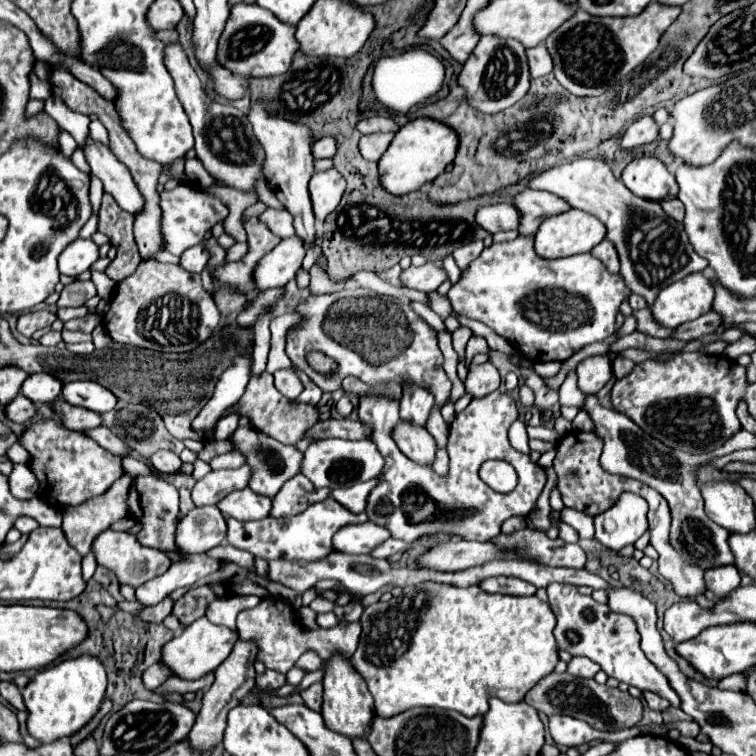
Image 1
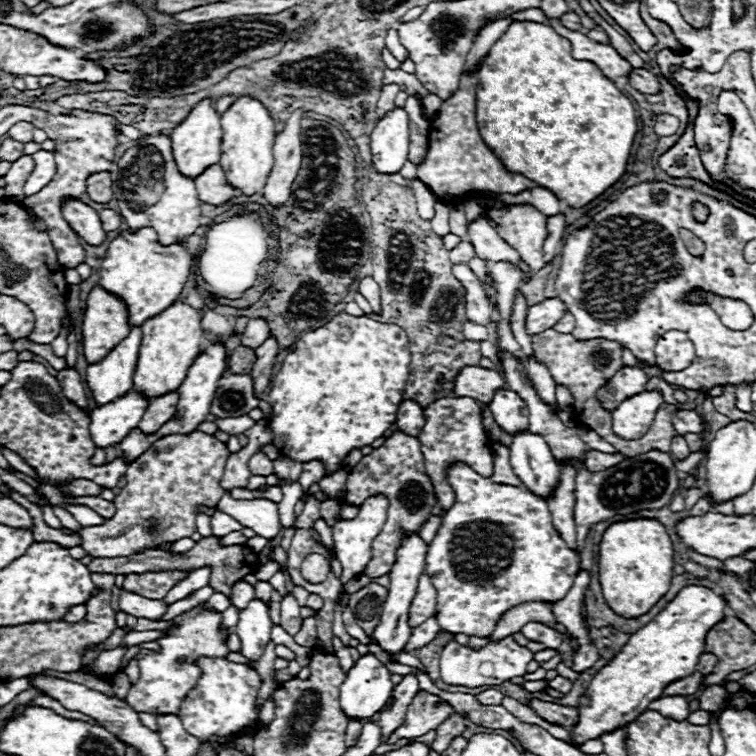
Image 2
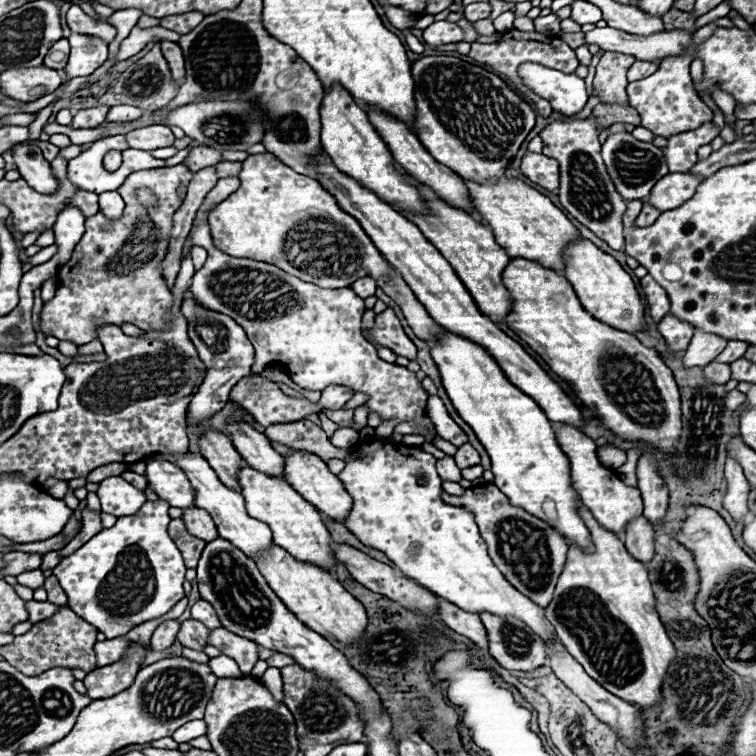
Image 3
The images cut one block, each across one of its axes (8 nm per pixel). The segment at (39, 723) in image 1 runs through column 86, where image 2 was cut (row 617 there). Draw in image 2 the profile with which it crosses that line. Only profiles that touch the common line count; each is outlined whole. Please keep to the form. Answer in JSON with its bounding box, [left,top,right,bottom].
[570,586,724,746]

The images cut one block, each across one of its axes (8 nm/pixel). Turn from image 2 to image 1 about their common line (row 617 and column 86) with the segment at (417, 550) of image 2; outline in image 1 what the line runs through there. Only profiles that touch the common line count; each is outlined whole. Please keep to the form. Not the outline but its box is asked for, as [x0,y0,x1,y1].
[62,382,116,414]

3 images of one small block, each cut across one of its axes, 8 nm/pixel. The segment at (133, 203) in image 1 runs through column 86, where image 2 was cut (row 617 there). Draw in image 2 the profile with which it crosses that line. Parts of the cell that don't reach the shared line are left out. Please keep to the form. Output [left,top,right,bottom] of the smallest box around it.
[120,592,168,620]

